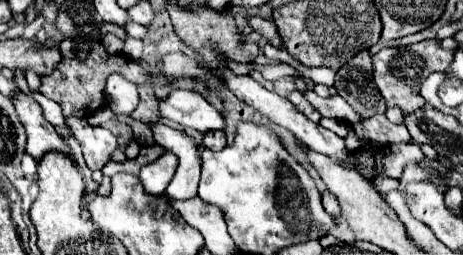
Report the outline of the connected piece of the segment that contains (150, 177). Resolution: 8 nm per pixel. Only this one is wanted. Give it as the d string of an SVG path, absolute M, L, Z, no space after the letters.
M165 152L161 158L157 158L153 164L147 164L141 168L141 174L139 174L139 180L145 188L147 194L155 194L155 196L161 196L167 188L167 184L171 182L173 174L177 170L177 160L175 160L175 154L171 152Z

